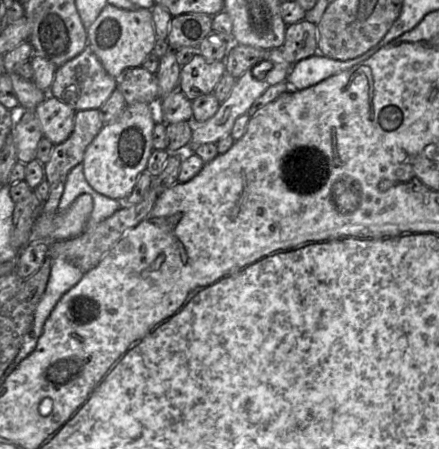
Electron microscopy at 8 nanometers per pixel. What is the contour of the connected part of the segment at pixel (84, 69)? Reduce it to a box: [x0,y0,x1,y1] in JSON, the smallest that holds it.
[48,46,118,111]

